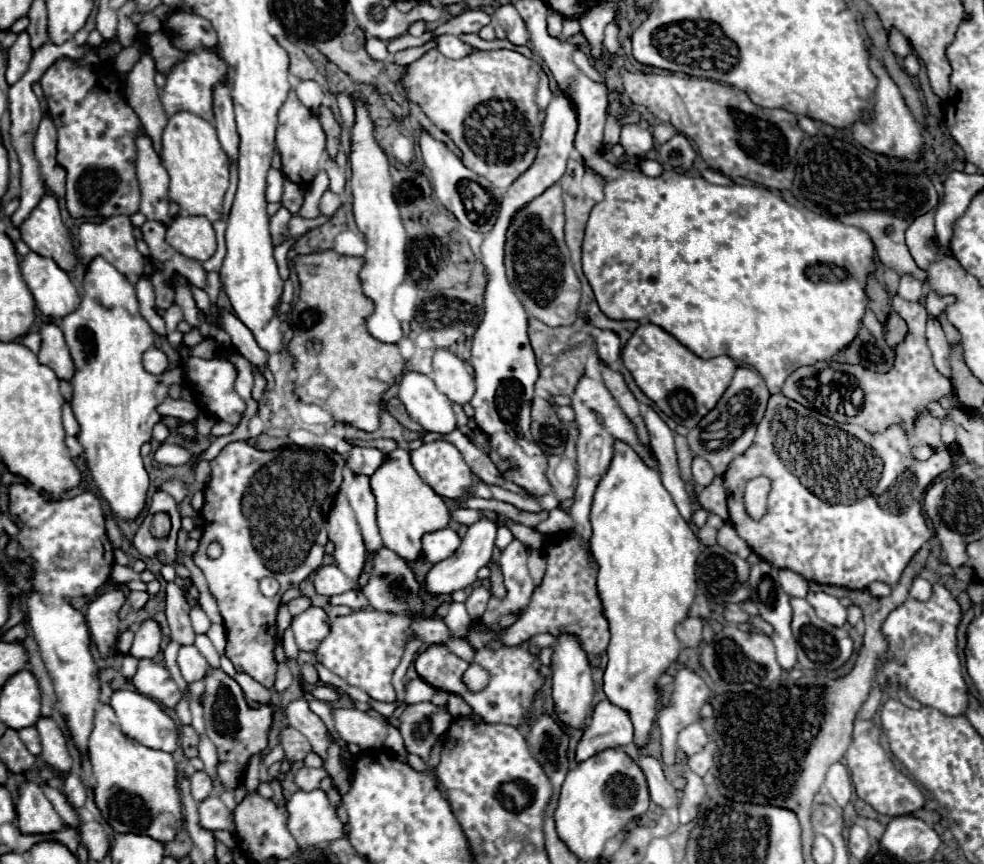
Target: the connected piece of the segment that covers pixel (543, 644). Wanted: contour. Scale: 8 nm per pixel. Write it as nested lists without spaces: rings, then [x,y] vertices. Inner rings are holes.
[[[551,634],[535,635],[528,641],[528,646],[535,646],[539,649],[551,647],[556,642],[556,637]]]

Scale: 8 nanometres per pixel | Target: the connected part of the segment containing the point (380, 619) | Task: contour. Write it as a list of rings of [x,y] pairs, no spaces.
[[[375,609],[353,611],[331,621],[331,633],[319,645],[317,661],[347,683],[361,687],[371,699],[393,703],[395,689],[391,677],[407,645],[405,629],[409,629],[409,617],[393,617],[393,613],[377,613]]]

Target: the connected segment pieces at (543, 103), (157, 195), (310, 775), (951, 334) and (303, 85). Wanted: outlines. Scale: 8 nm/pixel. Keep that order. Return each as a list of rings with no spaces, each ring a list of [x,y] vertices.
[[[541,73],[541,83],[539,83],[539,89],[537,89],[537,105],[539,109],[547,109],[551,101],[551,91],[549,91],[549,83],[547,83],[547,75]]]
[[[147,135],[137,137],[137,179],[141,183],[141,207],[139,211],[149,221],[167,225],[169,217],[169,175],[155,153]]]
[[[303,767],[303,769],[299,769],[299,773],[295,775],[295,783],[297,783],[299,789],[303,789],[303,791],[315,791],[315,789],[319,789],[321,779],[325,779],[325,777],[329,777],[329,773],[327,773],[323,767],[317,767],[317,769]]]
[[[942,313],[938,319],[940,318],[942,327],[944,329],[946,338],[950,344],[955,344],[955,342],[959,342],[960,333],[959,331],[948,321],[945,313]]]
[[[301,81],[301,83],[297,85],[295,93],[297,93],[299,101],[301,101],[307,109],[311,109],[313,113],[317,113],[317,109],[321,107],[323,91],[321,91],[321,87],[319,87],[315,81]]]

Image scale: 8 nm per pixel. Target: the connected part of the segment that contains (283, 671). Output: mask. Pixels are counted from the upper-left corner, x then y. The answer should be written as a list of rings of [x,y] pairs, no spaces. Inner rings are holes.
[[[281,663],[279,665],[279,671],[277,671],[277,681],[275,681],[275,691],[279,691],[279,693],[283,693],[289,685],[291,685],[291,681],[293,681],[293,675],[291,675],[291,671],[289,671],[289,667],[285,665],[285,663]]]

